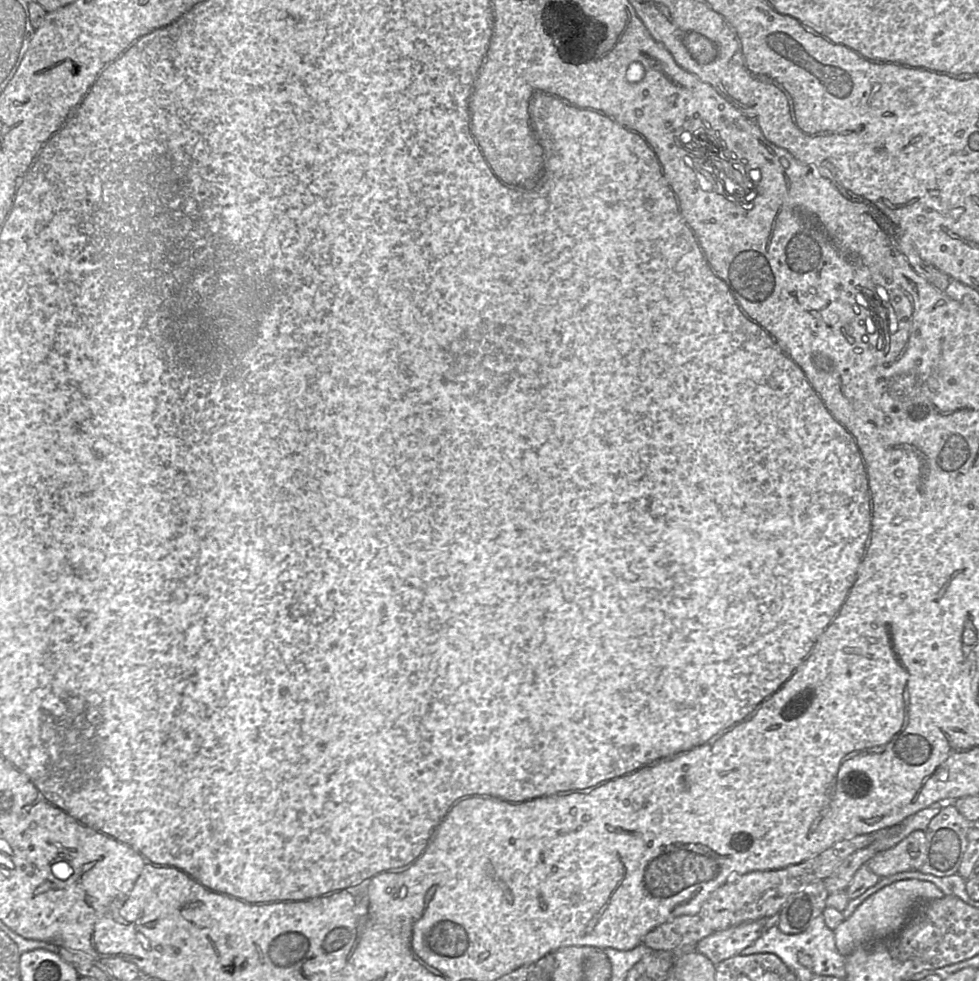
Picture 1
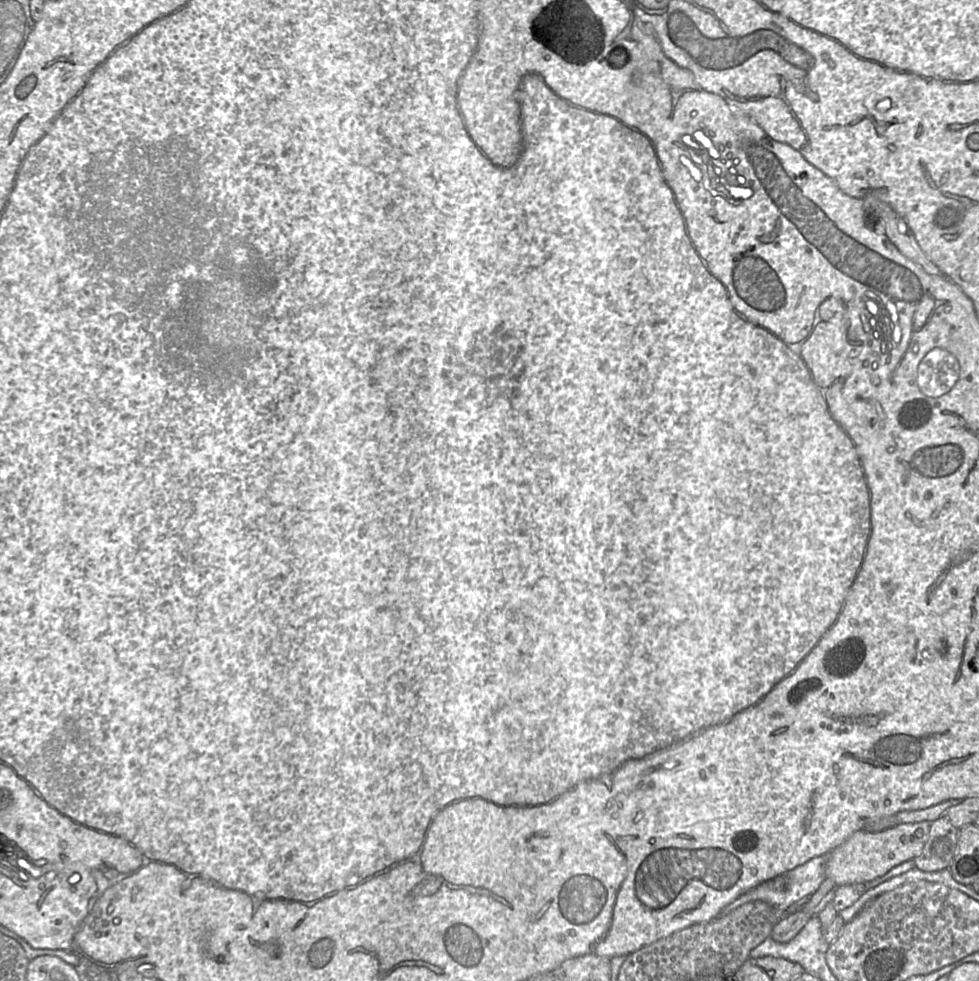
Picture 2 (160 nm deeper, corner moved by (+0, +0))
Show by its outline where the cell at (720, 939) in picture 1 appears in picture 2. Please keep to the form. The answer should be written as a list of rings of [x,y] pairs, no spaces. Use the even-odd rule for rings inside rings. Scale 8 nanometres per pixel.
[[[827,855],[814,857],[790,871],[767,880],[724,907],[717,917],[728,914],[740,905],[761,900],[785,912],[790,905],[810,897],[826,878]]]

